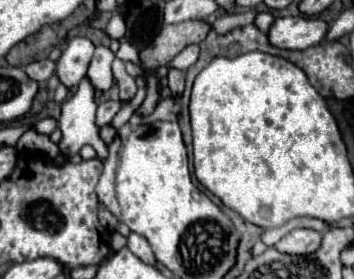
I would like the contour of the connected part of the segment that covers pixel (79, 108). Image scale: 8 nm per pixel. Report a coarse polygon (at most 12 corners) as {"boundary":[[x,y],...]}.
{"boundary":[[83,78],[61,104],[61,156],[91,144],[101,160],[107,144],[95,126],[95,86]]}

